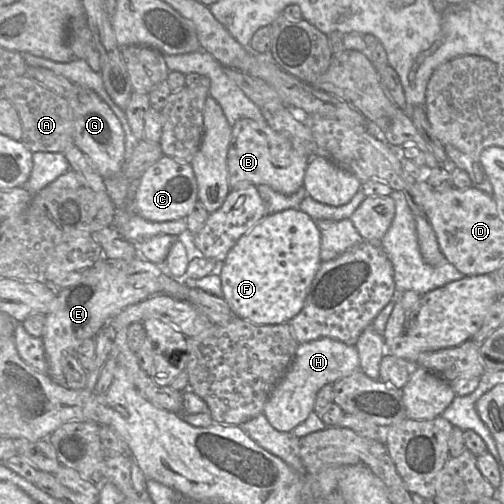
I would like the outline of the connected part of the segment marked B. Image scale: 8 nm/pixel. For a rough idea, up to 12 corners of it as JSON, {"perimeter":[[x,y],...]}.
{"perimeter":[[241,118],[227,153],[231,189],[290,195],[310,159],[264,119]]}

